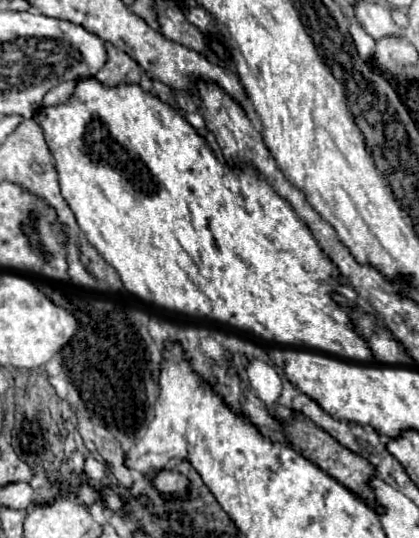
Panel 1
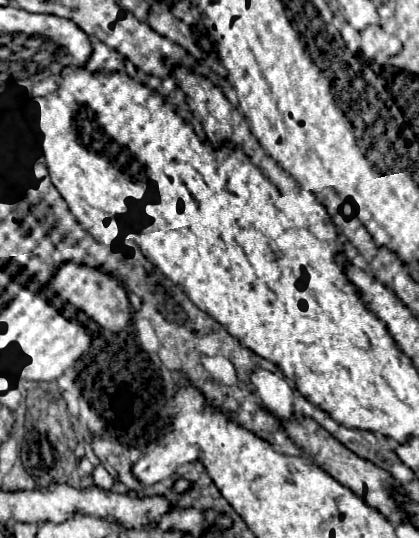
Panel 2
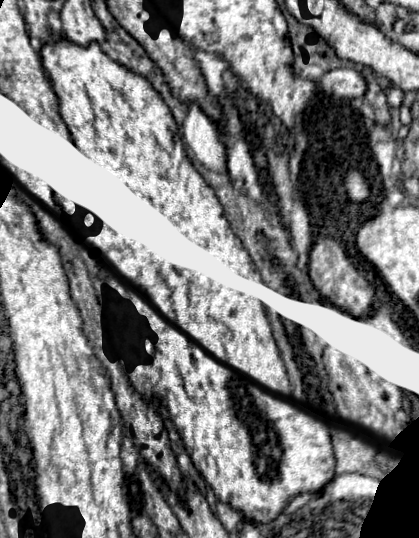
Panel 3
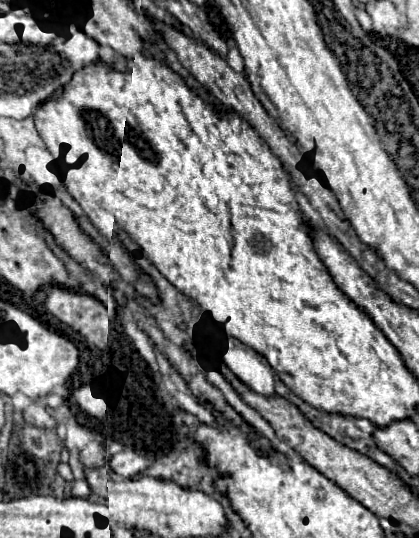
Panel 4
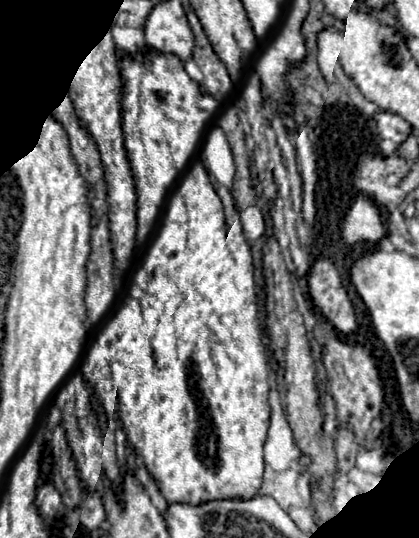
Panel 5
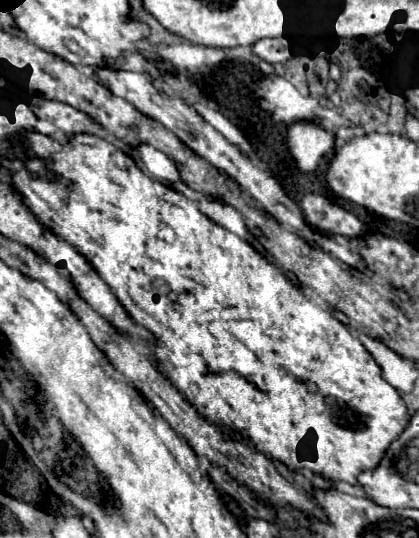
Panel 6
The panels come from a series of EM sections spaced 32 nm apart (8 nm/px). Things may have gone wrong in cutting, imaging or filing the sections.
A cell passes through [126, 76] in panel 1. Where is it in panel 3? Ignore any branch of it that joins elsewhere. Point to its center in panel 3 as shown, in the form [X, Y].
[229, 516]

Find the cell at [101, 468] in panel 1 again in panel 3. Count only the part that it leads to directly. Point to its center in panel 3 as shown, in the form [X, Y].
[394, 99]

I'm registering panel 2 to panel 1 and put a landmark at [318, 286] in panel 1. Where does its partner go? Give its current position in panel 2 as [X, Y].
[338, 264]

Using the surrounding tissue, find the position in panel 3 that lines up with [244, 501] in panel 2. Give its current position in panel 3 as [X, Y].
[270, 15]

